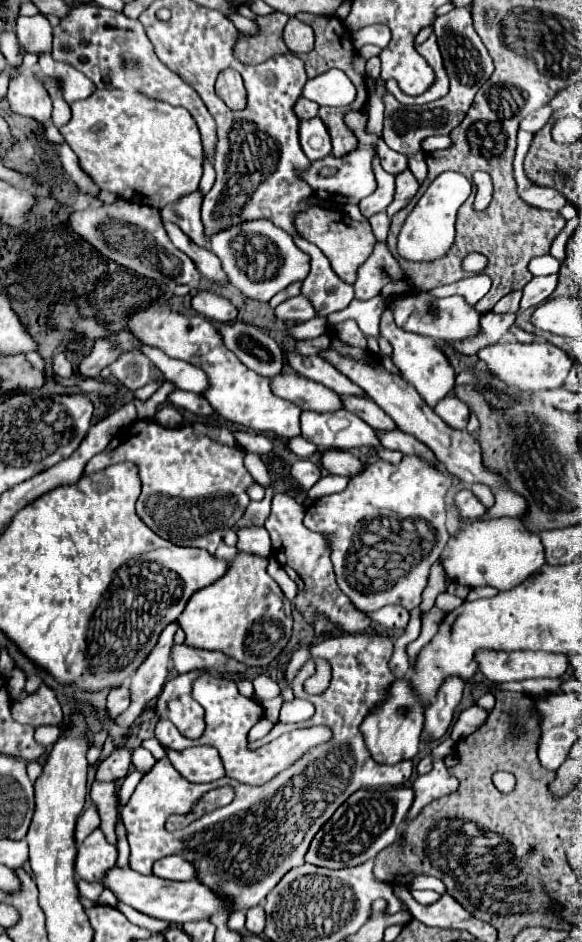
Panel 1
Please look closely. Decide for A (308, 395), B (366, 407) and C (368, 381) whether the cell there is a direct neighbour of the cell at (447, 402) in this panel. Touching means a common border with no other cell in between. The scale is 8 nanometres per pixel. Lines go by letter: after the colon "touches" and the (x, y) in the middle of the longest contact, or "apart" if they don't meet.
A: apart
B: apart
C: touches (446, 422)

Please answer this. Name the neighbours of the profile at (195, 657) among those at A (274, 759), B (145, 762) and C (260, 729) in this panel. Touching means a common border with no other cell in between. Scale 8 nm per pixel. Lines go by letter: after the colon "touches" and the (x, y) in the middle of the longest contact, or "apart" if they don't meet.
A: touches (212, 673)
B: apart
C: apart

